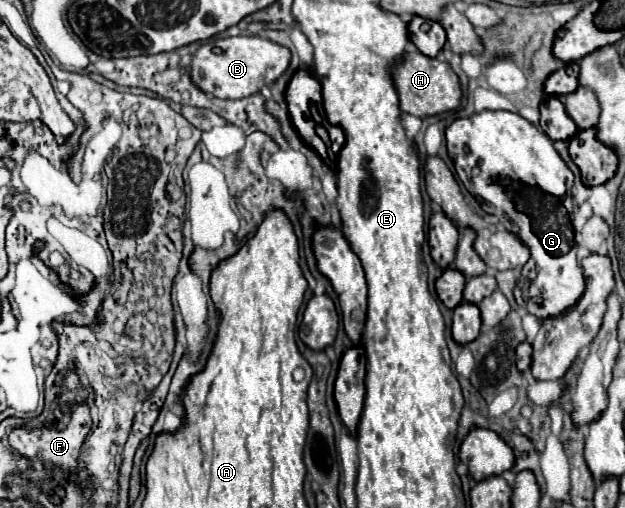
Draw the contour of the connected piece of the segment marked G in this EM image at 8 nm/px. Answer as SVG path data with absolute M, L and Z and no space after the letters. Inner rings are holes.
M482 111L468 119L456 119L446 129L446 147L452 163L456 165L456 173L462 179L464 187L480 199L484 205L482 209L490 215L496 215L500 223L514 235L520 237L520 241L530 249L530 259L522 269L522 275L516 283L514 297L520 307L524 307L530 315L538 319L558 317L566 311L570 311L584 295L586 283L582 275L582 267L576 255L576 243L574 243L574 227L570 221L570 215L560 211L562 197L570 195L574 175L568 169L568 165L562 161L560 153L554 149L554 143L538 131L532 123L528 123L524 117L508 111ZM540 295L544 301L542 305L532 303L532 297Z

